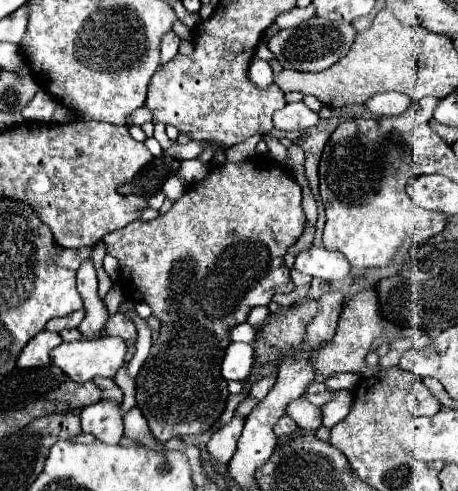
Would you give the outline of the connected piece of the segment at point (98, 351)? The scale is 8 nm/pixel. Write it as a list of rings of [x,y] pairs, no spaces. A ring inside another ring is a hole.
[[[103,335],[89,341],[61,343],[51,351],[51,359],[73,381],[85,383],[93,377],[115,377],[127,363],[125,353],[123,339]]]

